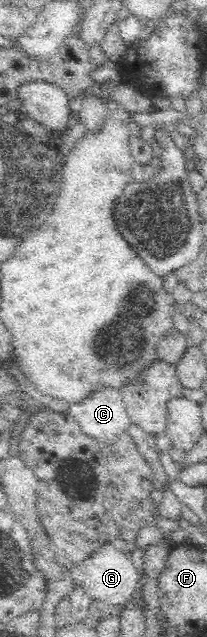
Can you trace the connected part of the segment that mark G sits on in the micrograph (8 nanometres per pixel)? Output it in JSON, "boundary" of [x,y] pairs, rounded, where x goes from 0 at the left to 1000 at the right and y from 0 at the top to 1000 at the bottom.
{"boundary":[[[560,857],[498,859],[435,878],[415,878],[391,900],[425,903],[425,906],[406,906],[406,918],[415,918],[415,928],[444,928],[435,934],[454,943],[493,943],[493,947],[512,943],[531,950],[580,950],[580,947],[618,950],[676,931],[676,907],[691,898],[638,885],[628,874],[589,871],[580,863],[560,865]]]}

